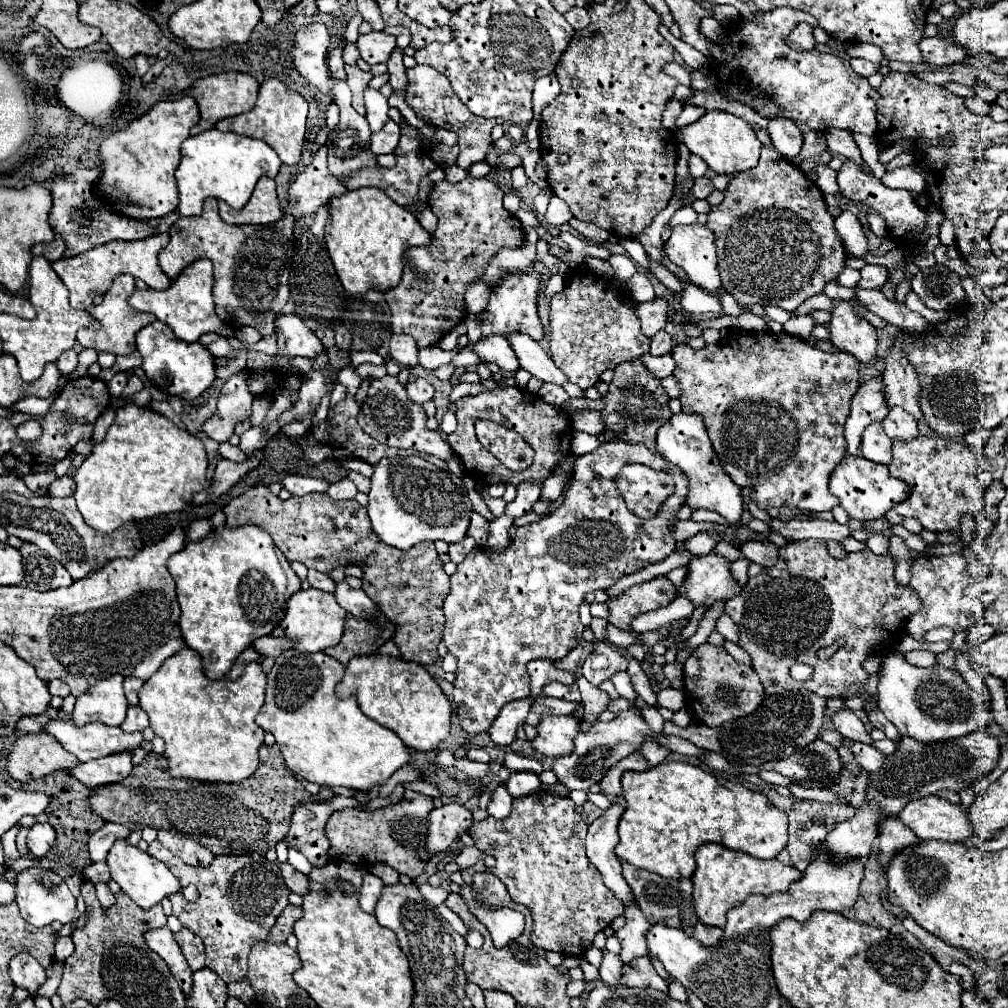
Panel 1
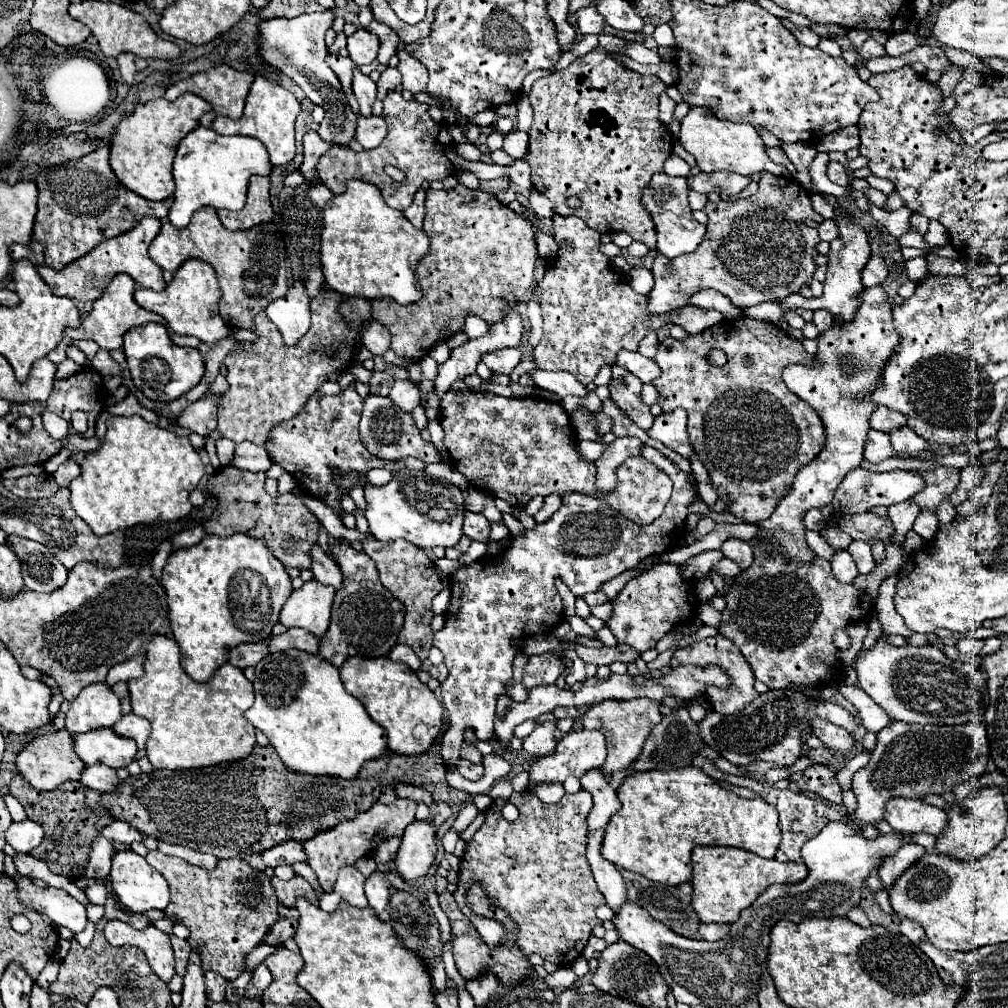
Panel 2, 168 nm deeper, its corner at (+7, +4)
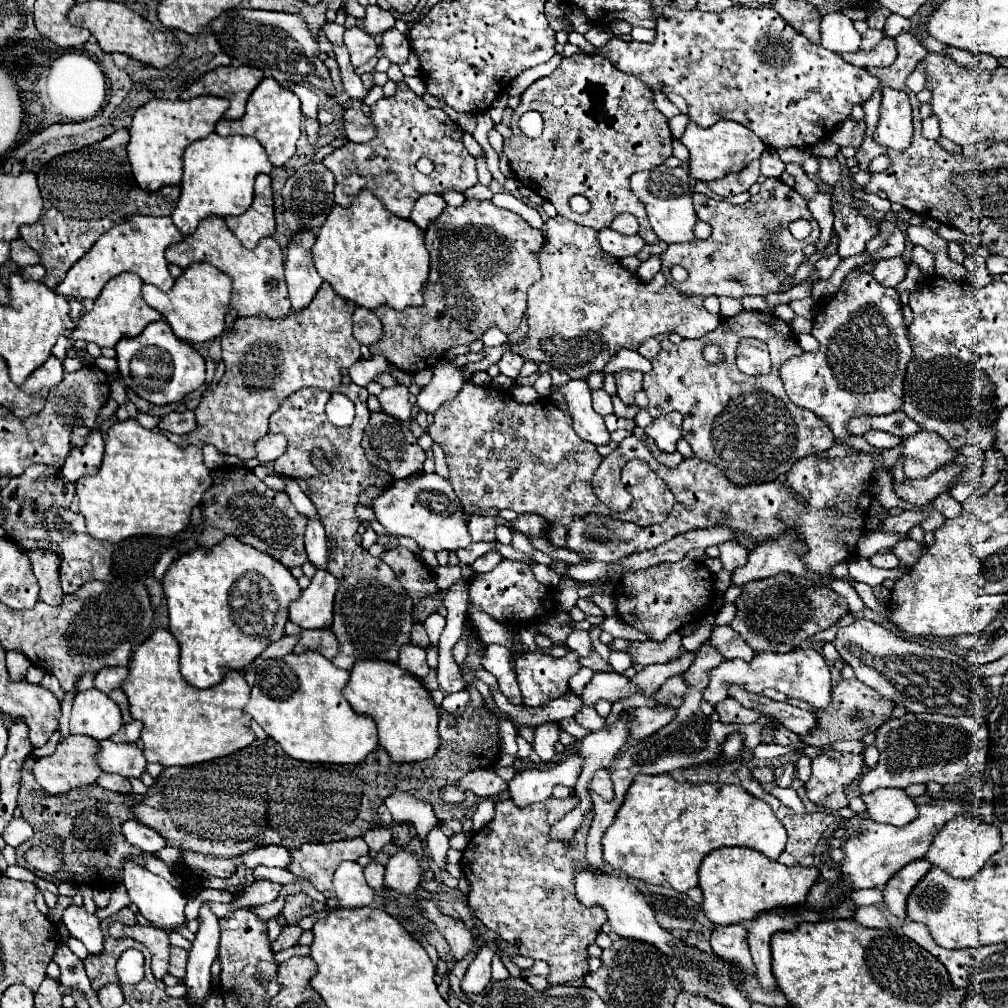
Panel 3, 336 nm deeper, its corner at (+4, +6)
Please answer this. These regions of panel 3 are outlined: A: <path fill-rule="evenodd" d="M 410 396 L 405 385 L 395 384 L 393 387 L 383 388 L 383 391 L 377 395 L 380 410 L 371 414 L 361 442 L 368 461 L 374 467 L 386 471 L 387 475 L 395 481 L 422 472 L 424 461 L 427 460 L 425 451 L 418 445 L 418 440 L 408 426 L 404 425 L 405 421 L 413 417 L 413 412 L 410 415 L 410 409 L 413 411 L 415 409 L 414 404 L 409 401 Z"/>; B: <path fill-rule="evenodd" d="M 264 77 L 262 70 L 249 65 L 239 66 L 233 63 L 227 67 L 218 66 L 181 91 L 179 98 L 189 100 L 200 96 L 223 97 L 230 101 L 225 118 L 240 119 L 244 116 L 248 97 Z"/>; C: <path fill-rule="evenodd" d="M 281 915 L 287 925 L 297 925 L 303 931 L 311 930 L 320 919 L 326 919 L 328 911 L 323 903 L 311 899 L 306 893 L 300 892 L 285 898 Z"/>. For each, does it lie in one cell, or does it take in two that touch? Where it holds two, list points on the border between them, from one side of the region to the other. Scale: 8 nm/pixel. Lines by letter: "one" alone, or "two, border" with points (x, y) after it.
A: two, border (380, 411), (392, 416), (403, 422)
B: one
C: two, border (325, 909), (317, 910), (304, 916), (297, 923), (298, 925)

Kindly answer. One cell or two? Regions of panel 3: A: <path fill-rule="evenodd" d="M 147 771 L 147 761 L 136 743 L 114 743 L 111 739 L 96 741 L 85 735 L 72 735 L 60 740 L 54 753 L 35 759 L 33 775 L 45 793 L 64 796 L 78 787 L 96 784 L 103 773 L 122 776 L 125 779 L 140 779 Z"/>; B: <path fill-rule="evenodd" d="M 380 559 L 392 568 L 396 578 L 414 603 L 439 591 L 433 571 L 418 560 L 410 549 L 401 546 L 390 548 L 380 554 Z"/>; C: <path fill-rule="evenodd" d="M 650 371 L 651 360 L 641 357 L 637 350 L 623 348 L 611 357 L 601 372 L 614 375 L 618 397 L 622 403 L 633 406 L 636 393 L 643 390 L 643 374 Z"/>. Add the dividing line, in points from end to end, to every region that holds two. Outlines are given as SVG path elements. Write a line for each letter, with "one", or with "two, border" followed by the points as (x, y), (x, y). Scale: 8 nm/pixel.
A: two, border (100, 742), (96, 761), (103, 772)
B: one
C: two, border (642, 374), (636, 370), (619, 370), (614, 375)

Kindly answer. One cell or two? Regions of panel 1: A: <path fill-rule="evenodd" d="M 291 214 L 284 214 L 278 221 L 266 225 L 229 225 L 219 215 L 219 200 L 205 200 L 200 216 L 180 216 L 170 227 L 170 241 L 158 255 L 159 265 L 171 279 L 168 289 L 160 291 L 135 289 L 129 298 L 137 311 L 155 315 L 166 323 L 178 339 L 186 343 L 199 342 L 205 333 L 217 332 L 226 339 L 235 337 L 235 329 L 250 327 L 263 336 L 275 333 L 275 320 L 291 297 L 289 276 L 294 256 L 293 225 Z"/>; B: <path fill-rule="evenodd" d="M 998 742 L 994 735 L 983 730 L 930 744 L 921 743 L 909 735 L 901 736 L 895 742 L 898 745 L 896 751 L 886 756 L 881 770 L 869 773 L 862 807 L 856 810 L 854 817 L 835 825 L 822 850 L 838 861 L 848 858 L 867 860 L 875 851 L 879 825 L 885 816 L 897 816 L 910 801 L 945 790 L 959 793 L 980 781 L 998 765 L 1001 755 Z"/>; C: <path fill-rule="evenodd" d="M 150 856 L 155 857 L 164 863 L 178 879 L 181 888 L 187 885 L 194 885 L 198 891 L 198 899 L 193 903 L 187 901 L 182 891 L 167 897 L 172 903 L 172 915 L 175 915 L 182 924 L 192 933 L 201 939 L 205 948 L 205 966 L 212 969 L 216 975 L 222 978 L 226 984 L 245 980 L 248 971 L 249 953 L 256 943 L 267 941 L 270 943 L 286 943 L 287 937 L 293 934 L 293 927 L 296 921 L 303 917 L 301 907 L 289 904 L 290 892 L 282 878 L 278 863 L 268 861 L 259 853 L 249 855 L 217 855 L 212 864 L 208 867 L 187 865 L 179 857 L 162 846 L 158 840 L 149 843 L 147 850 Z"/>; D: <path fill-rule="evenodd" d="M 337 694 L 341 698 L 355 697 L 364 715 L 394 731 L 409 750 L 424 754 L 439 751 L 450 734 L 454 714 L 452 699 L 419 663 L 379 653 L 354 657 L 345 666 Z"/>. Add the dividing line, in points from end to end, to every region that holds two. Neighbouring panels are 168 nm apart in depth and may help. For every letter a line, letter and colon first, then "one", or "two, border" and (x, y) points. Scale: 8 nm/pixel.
A: two, border (173, 282), (194, 260), (207, 258), (212, 263), (212, 298), (215, 314), (234, 329)
B: one
C: two, border (289, 904), (279, 913), (271, 926), (266, 938), (267, 940)
D: one

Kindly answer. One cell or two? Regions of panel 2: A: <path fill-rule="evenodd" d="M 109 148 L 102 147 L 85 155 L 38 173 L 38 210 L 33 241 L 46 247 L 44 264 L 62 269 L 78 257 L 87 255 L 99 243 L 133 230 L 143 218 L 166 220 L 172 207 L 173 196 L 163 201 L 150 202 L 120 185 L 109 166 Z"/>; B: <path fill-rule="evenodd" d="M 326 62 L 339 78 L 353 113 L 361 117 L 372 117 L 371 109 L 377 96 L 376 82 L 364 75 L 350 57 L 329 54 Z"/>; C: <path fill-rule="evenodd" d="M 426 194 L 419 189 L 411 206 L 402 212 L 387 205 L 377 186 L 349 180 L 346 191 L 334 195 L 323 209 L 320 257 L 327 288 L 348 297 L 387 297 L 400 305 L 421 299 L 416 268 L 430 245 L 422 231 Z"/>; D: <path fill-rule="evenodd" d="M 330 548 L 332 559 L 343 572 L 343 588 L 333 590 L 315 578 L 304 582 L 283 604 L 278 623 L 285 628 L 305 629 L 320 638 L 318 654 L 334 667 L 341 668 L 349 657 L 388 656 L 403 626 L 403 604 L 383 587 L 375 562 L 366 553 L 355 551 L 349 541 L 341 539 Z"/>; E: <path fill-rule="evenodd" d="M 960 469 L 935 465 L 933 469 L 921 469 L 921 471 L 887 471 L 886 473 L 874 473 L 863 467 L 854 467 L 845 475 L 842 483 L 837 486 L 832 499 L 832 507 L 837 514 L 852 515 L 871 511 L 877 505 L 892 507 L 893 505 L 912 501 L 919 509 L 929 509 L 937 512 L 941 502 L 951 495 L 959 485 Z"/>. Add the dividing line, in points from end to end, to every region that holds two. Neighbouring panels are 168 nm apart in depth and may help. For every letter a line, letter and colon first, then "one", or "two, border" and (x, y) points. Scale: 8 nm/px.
A: one
B: two, border (358, 66), (352, 73), (351, 82), (352, 93), (359, 107), (358, 114)
C: two, border (401, 212), (414, 226), (421, 229)
D: two, border (336, 590), (333, 597), (329, 624), (327, 630), (320, 638)
E: two, border (913, 472), (921, 477), (924, 481), (924, 486), (910, 499)

